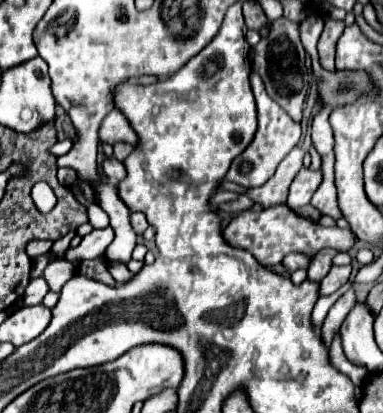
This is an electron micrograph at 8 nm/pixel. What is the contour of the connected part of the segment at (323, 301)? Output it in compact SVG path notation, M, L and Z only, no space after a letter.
M338 290L338 292L330 294L330 296L322 296L322 298L316 302L316 306L314 306L314 322L316 322L316 326L322 326L324 316L326 316L328 310L332 308L332 304L340 298L342 292L344 292L344 290Z

